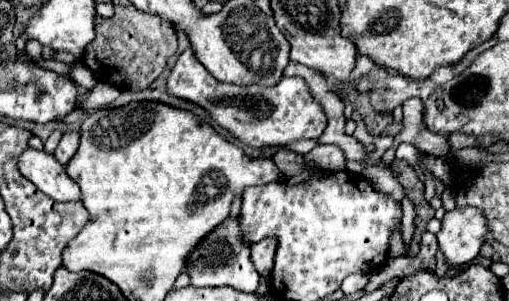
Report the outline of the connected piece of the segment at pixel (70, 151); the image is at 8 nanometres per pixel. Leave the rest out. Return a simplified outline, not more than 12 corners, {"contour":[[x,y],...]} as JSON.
{"contour":[[64,133],[54,157],[62,165],[76,155],[80,133]]}

